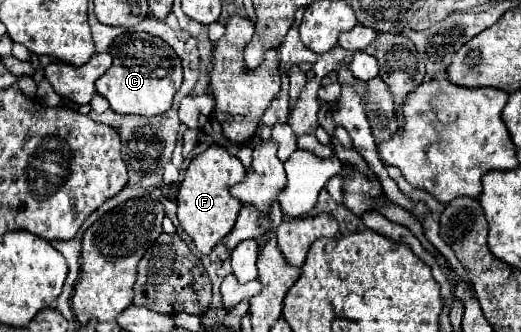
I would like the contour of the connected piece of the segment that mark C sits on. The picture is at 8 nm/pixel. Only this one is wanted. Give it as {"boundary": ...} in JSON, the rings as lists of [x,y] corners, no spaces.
{"boundary":[[[125,32],[117,36],[109,48],[113,66],[95,82],[97,92],[109,100],[109,106],[117,114],[141,114],[157,116],[167,112],[175,92],[181,86],[181,60],[175,50],[145,32]]]}

